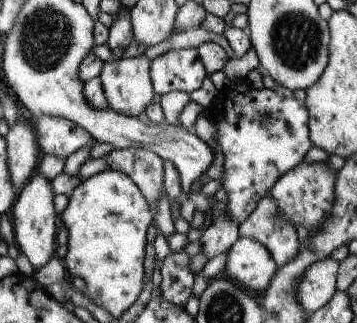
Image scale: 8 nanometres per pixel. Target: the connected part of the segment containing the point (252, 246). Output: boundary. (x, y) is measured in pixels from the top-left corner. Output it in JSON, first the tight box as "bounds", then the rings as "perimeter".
{"bounds":[221,237,277,290],"perimeter":[[[238,237],[227,252],[221,275],[243,290],[265,290],[277,269],[266,248],[254,239]]]}

